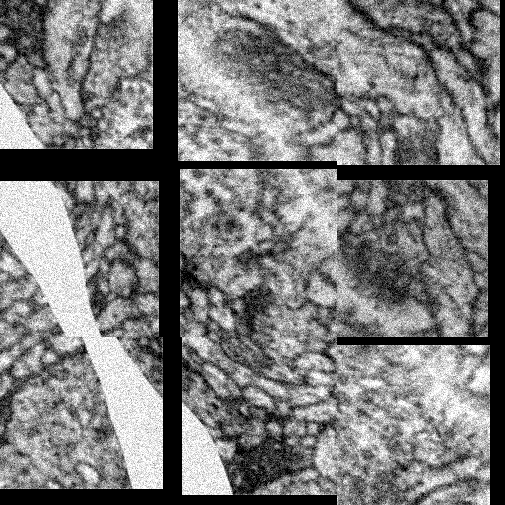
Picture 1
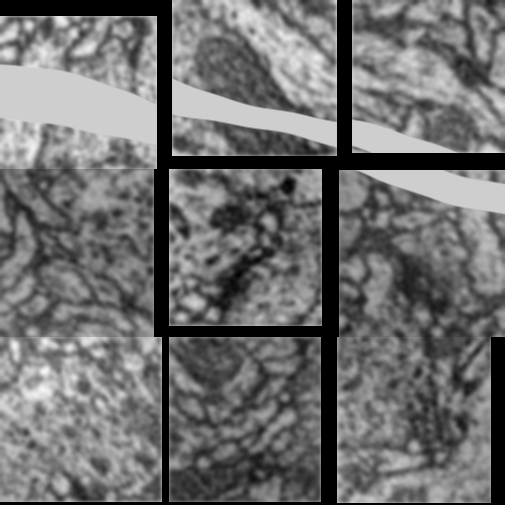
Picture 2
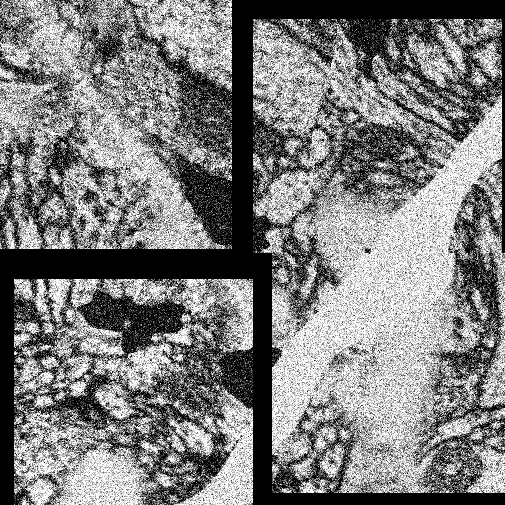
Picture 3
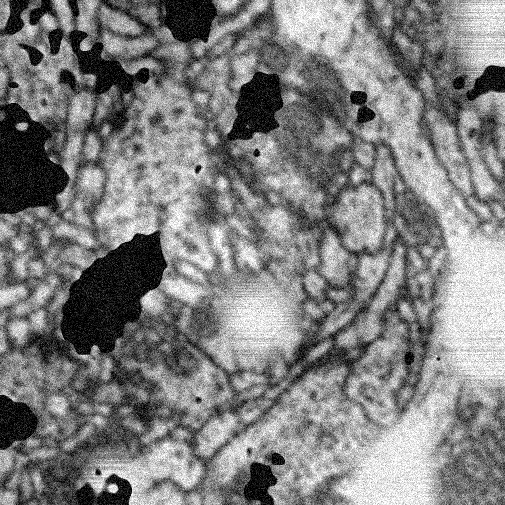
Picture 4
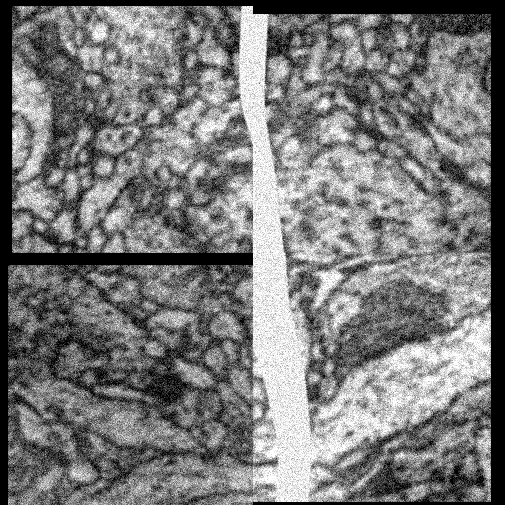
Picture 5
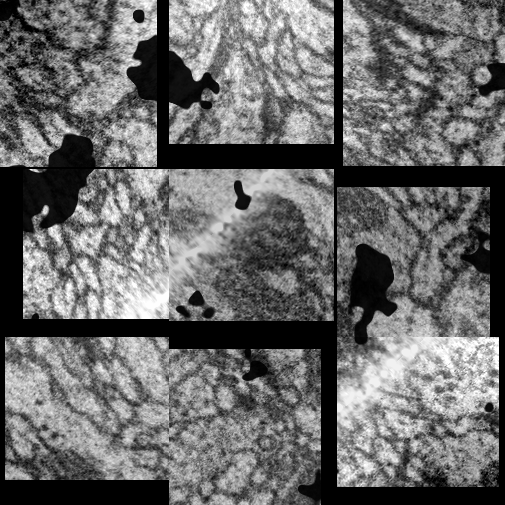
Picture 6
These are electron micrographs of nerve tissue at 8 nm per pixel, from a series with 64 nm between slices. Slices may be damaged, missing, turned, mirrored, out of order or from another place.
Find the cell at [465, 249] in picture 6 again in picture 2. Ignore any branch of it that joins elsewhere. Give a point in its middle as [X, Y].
[50, 427]

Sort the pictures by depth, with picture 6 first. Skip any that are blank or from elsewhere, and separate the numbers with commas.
6, 4, 3, 5, 1, 2

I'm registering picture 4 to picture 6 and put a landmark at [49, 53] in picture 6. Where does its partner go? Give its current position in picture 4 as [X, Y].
[350, 423]

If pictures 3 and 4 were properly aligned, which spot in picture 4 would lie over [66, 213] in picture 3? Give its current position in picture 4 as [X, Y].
[102, 174]

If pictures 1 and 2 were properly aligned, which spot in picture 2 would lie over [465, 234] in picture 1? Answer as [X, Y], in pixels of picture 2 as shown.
[501, 229]

